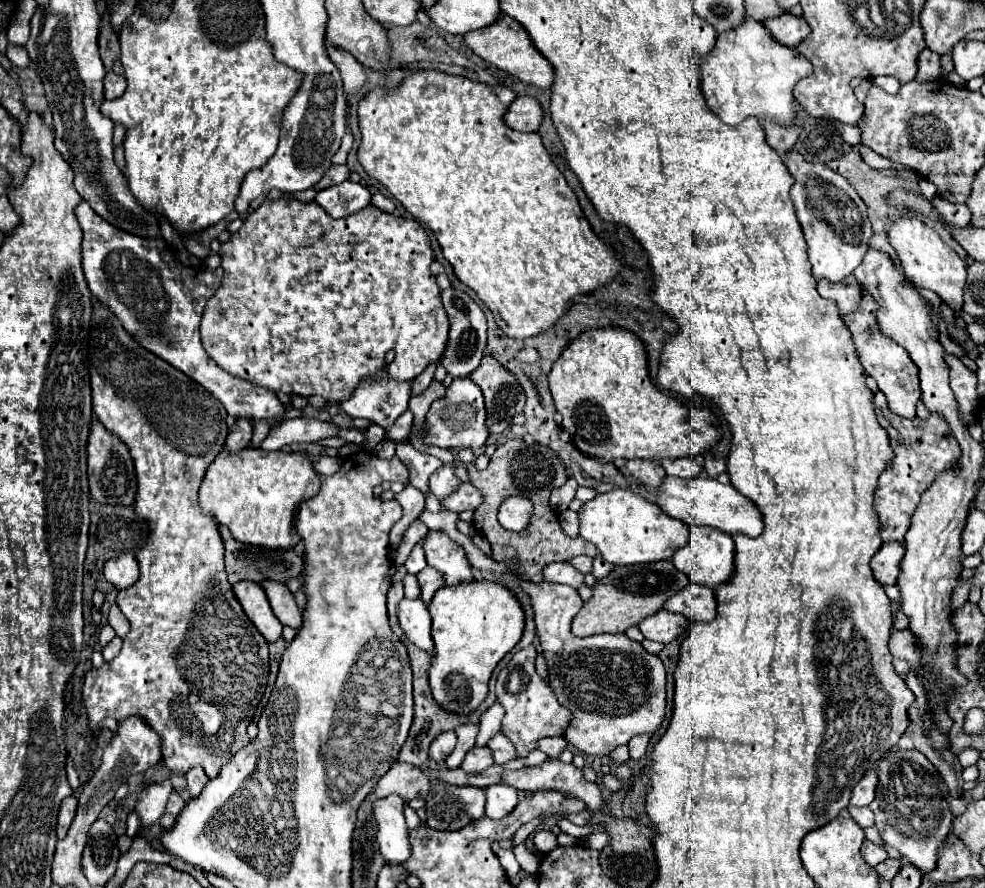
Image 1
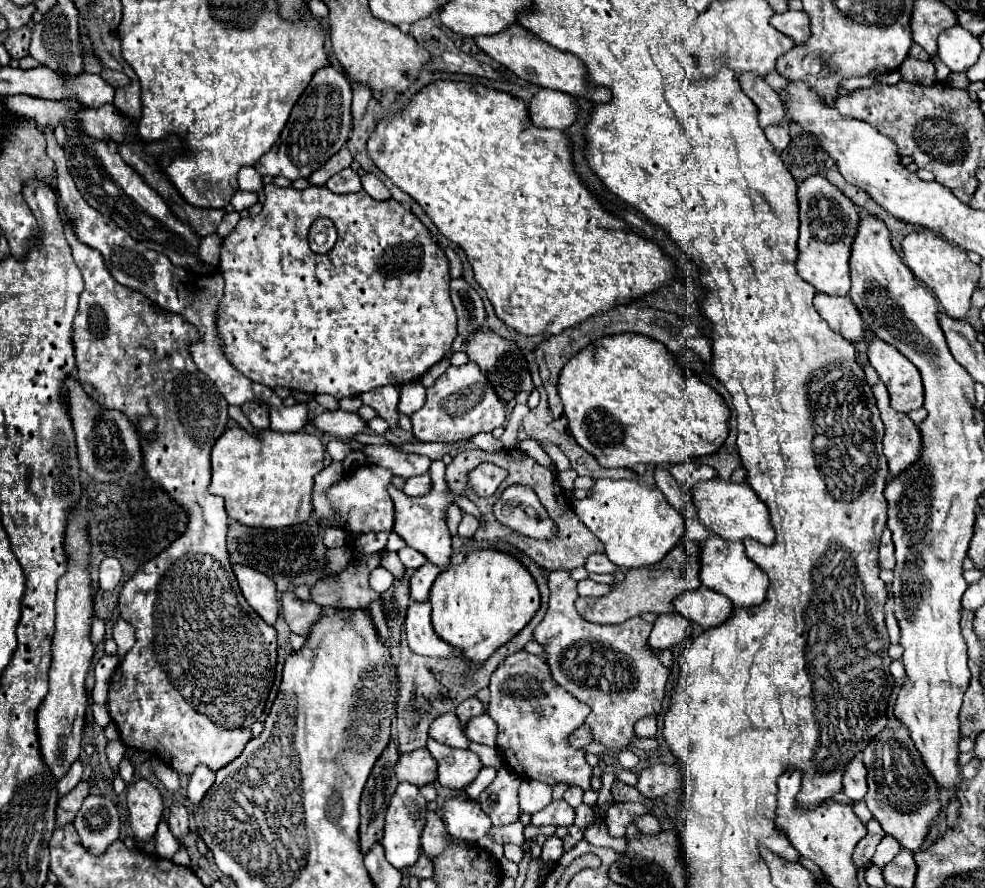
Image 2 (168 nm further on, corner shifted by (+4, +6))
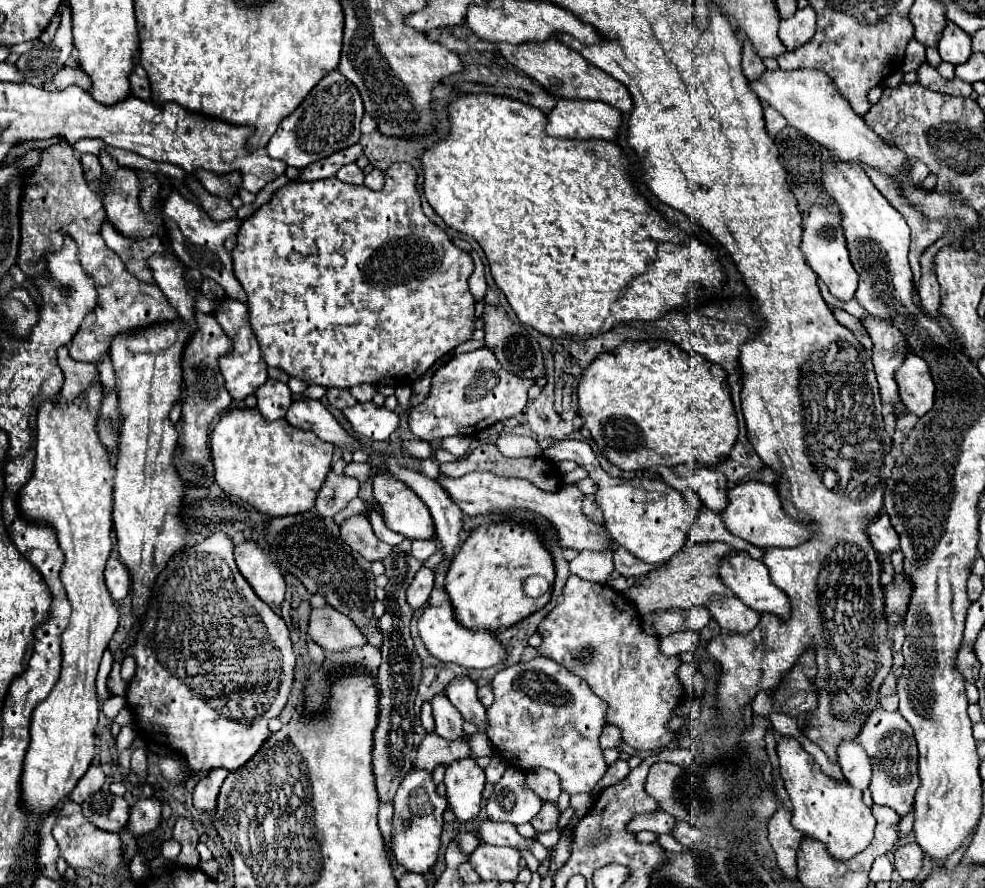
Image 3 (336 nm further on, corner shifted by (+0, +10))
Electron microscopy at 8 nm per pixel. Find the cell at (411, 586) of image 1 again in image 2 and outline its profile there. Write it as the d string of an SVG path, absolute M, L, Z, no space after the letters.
M388 553L384 559L382 559L382 565L396 577L396 579L402 579L402 575L406 573L406 567L402 567L400 559L396 553Z

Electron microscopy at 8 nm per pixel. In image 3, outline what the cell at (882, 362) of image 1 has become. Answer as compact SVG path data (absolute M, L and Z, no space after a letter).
M910 353L906 363L896 371L896 381L900 387L900 401L906 405L908 413L914 413L916 417L926 415L934 405L936 391L928 363Z

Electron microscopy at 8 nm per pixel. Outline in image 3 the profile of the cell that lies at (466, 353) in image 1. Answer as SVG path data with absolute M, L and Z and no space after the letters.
M470 251L470 255L472 255L472 259L474 259L474 265L476 265L476 269L474 269L474 273L472 273L472 277L470 277L470 291L472 291L472 295L474 295L474 299L476 301L482 301L484 299L484 295L486 295L486 277L484 277L484 263L482 263L482 259L480 259L480 255L476 253L476 251Z

